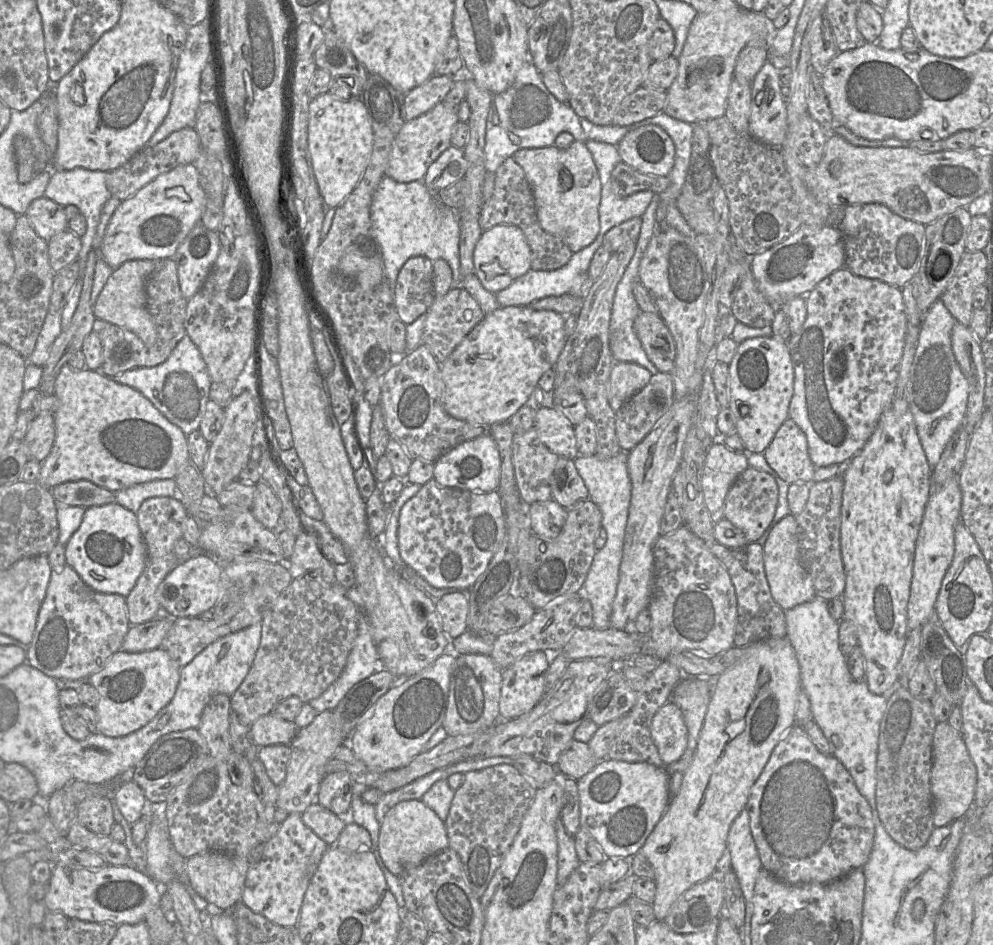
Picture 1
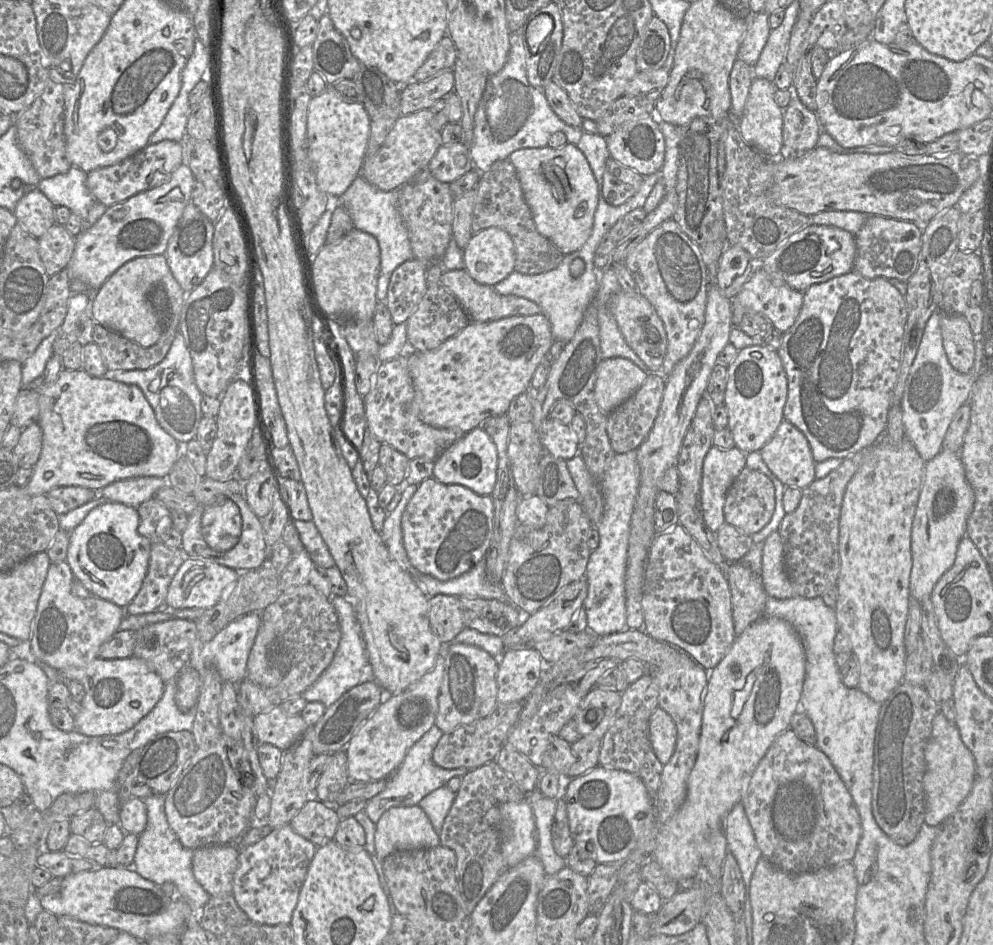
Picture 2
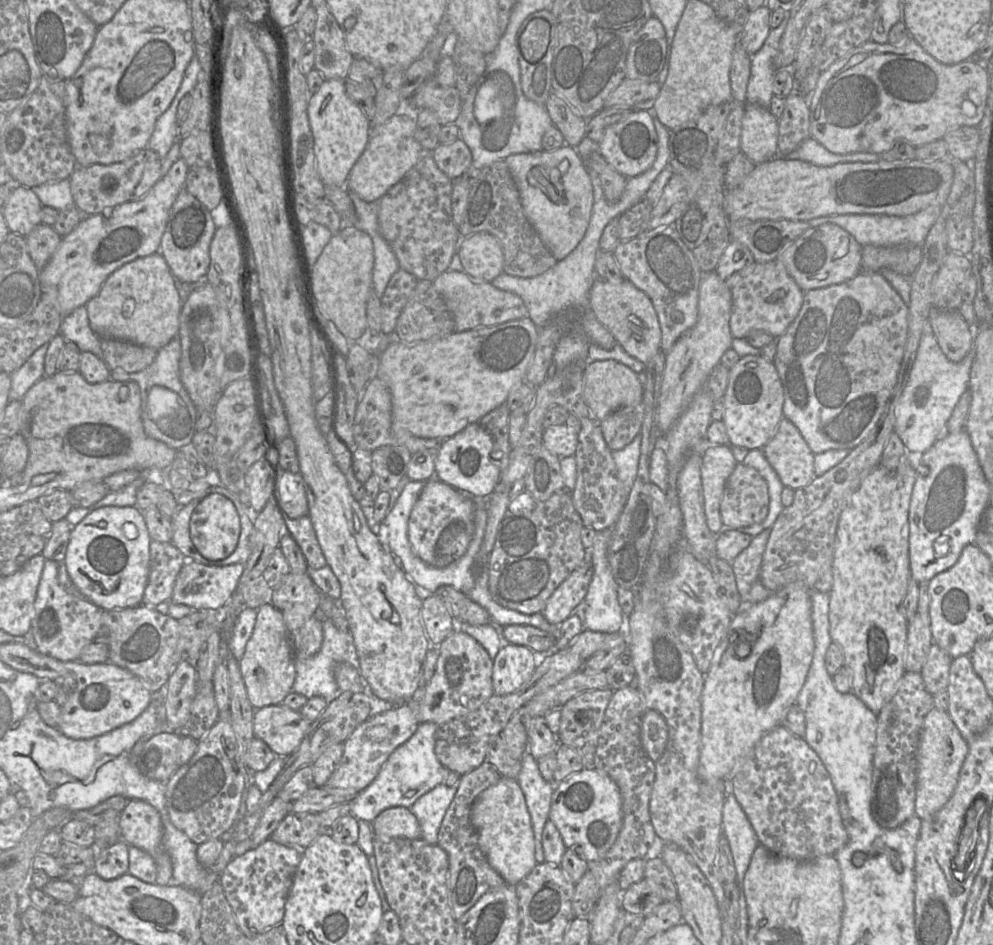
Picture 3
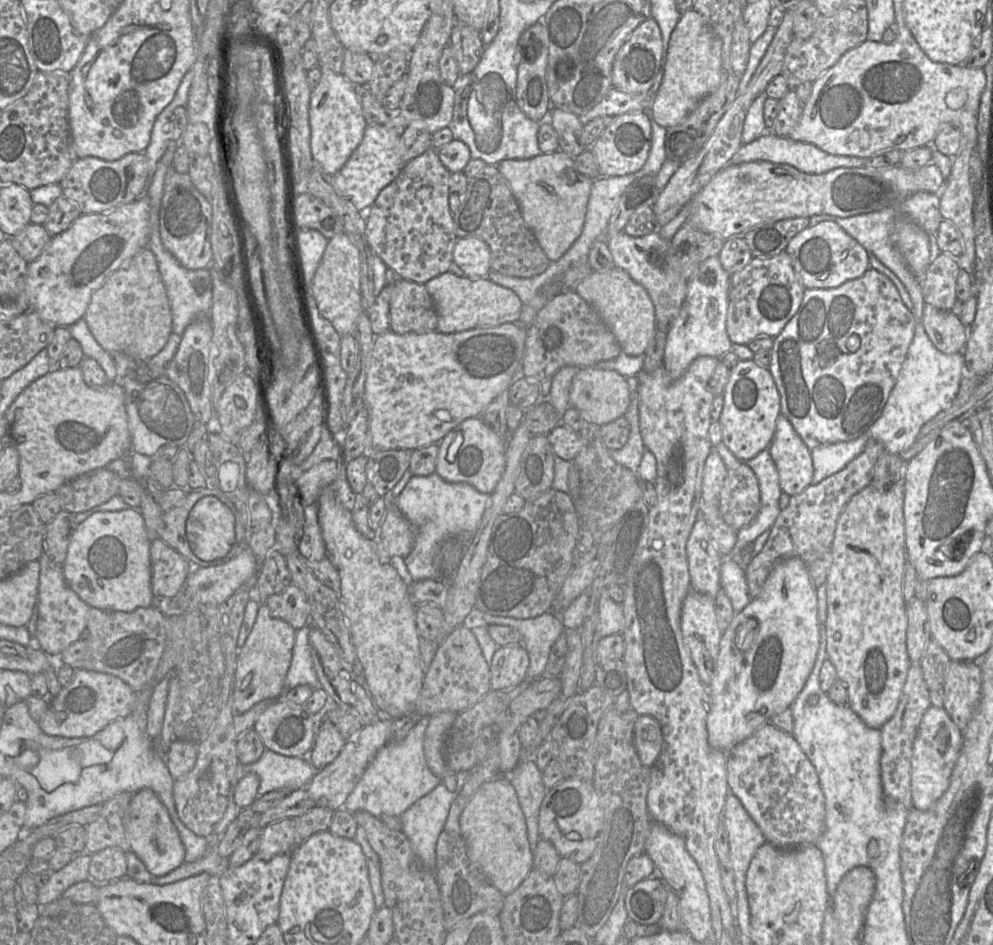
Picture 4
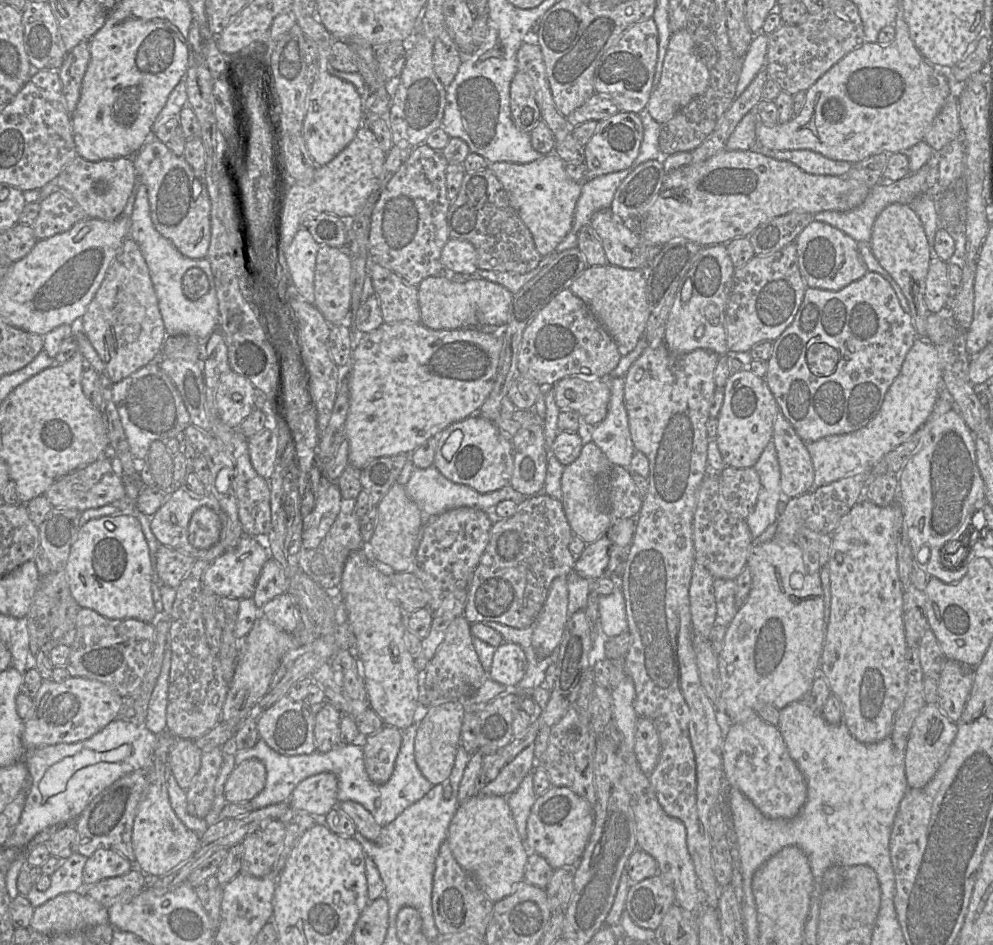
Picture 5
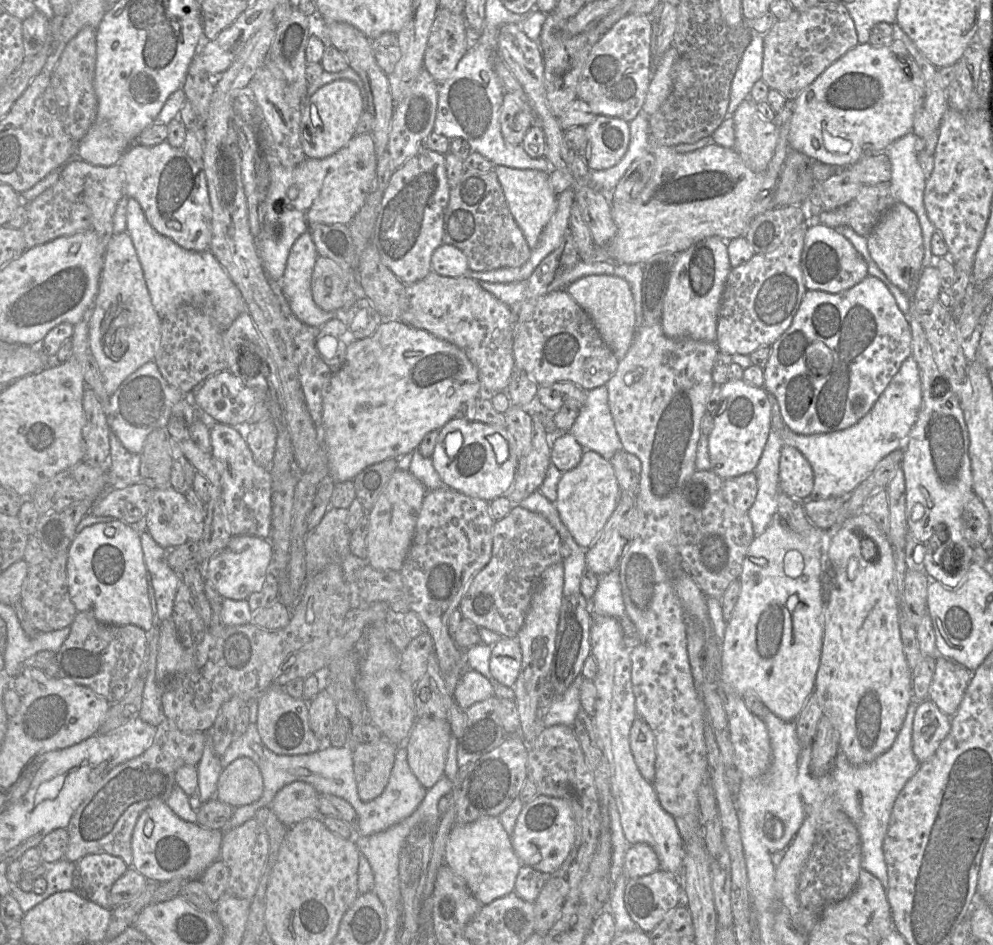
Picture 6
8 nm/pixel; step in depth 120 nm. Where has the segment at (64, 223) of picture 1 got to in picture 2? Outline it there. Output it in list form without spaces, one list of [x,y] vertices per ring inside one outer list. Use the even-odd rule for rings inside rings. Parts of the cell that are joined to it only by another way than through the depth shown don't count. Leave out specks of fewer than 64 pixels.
[[[38,189],[25,194],[14,210],[17,223],[39,239],[54,224],[54,206]]]

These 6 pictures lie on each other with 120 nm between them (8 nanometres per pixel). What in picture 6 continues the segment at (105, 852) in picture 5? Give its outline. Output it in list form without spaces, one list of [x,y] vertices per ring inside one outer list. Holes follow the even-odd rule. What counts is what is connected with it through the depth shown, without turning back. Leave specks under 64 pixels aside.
[[[107,853],[86,855],[75,863],[72,891],[111,910],[111,887],[127,869],[128,866],[118,856]]]

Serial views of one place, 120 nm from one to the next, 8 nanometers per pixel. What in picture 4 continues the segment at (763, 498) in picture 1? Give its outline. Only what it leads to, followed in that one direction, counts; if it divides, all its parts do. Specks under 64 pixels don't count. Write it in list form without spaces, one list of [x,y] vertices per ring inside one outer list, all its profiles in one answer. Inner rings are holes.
[[[746,463],[728,470],[719,496],[723,520],[738,531],[755,519],[760,506],[759,482],[753,470]]]

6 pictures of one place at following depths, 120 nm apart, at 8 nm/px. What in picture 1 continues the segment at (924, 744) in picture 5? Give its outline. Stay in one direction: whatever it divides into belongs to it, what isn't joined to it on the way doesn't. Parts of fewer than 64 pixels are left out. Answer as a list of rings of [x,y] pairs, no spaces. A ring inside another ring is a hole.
[[[947,721],[938,722],[936,725],[932,756],[930,785],[934,806],[933,823],[935,827],[943,827],[957,819],[964,818],[974,806],[977,771],[962,734],[954,730]]]

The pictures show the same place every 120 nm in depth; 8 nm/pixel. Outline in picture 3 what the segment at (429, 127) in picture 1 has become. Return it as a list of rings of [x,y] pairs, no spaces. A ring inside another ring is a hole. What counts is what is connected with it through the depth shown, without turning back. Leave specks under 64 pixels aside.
[[[395,114],[381,126],[371,127],[369,142],[352,167],[345,187],[366,202],[378,202],[425,154],[415,139],[415,130],[415,116],[406,114]]]

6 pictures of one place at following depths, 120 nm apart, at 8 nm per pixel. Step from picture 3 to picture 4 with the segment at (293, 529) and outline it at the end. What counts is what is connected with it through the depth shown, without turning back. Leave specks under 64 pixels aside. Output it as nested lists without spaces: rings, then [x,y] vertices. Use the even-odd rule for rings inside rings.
[[[317,502],[304,507],[304,518],[298,552],[308,560],[320,561],[326,557],[326,549],[318,520]]]

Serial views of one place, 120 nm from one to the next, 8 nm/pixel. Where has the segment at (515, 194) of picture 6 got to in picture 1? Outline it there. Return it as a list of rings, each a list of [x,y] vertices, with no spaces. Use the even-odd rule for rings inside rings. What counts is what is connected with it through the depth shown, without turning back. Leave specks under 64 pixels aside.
[[[574,141],[564,149],[555,146],[525,148],[513,154],[533,192],[536,215],[542,229],[558,236],[572,253],[594,242],[599,234],[601,182],[593,157],[585,143]]]

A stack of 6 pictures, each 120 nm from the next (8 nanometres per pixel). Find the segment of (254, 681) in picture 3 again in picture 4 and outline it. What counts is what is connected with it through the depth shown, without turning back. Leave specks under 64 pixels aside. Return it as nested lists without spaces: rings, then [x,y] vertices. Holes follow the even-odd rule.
[[[266,603],[260,604],[252,630],[238,650],[233,694],[235,713],[243,713],[260,701],[278,699],[283,695],[296,631],[288,622],[272,617]]]

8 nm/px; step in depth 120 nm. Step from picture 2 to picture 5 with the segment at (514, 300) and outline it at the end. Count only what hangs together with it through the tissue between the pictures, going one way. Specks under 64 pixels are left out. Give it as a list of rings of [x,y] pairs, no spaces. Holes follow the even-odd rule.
[[[444,274],[430,276],[417,286],[420,323],[432,330],[506,326],[515,294],[505,287],[485,280],[455,282]]]

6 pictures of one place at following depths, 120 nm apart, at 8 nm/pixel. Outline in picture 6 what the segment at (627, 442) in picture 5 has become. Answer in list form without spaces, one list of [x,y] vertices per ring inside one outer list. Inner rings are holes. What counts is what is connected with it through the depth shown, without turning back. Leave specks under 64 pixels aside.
[[[608,388],[589,390],[584,406],[568,431],[585,450],[595,451],[606,460],[623,449],[608,403]]]

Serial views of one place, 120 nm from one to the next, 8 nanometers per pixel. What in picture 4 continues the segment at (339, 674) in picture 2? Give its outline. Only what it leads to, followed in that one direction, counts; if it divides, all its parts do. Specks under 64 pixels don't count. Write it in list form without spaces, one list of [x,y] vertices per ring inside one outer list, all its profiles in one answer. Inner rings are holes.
[[[309,621],[307,625],[296,631],[291,664],[285,677],[285,690],[299,685],[309,685],[312,689],[321,688],[309,644],[312,624],[314,623]]]

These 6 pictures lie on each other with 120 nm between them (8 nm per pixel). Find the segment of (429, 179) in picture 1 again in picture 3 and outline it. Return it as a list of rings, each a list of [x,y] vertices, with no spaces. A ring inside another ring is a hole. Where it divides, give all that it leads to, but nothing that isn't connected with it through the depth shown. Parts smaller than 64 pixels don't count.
[[[461,139],[452,143],[438,144],[431,155],[437,167],[451,180],[460,179],[472,165],[472,154]]]

